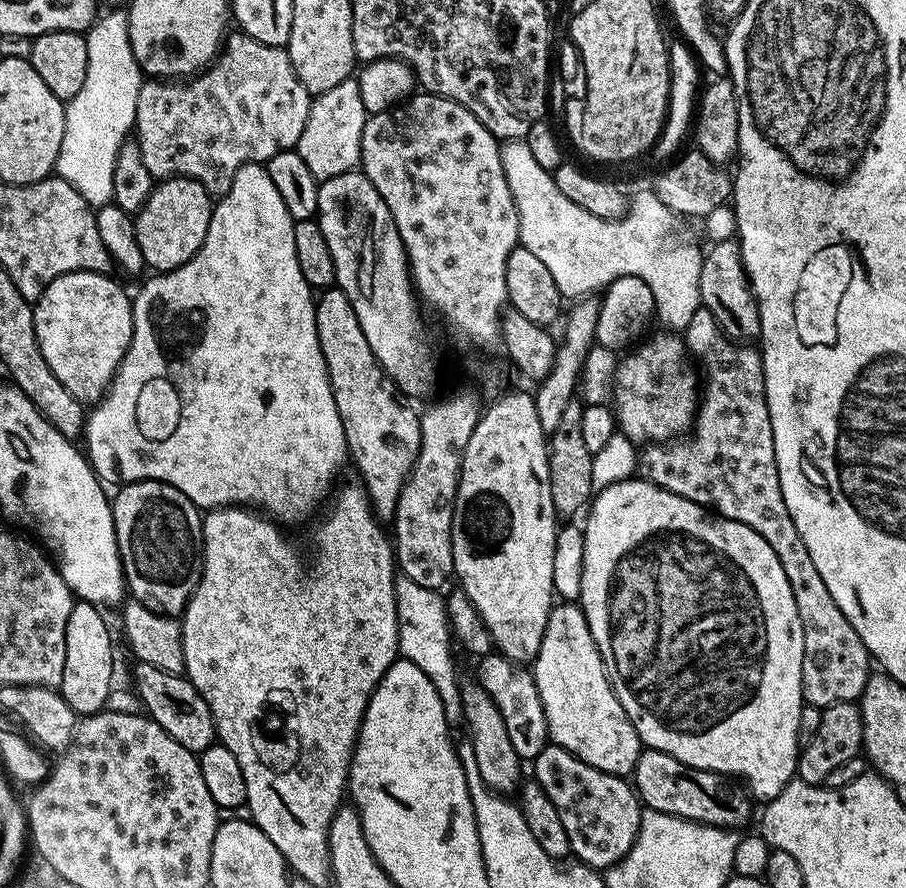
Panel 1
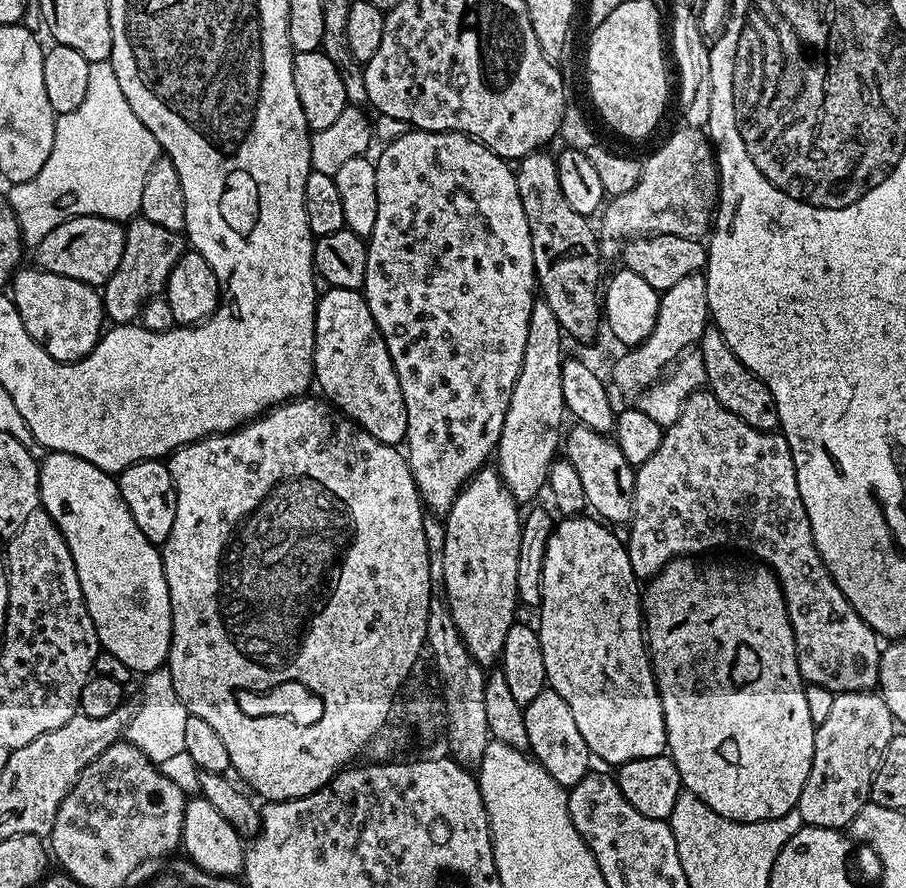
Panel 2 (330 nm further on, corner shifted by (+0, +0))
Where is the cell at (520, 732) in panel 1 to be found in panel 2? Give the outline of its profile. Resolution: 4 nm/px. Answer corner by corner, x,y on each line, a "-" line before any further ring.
545,686
524,708
524,721
531,755
566,790
573,788
583,776
589,775
590,753
582,734
578,734
574,714
570,714
570,706
566,706
562,694
558,694
551,686

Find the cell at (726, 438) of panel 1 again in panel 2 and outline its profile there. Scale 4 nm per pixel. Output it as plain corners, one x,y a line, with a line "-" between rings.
699,390
691,394
681,408
678,418
673,425
664,428
662,442
657,450
643,464
635,469
635,490
632,492
632,518
628,524
626,547
632,572
638,578
652,576
656,571
663,569
668,561
673,558
684,558
689,554
705,552
710,548
722,548
729,539
738,540
748,546
755,554
778,573
774,576
774,584
778,587
778,600
782,604
782,612
788,616
784,621
785,631
792,637
799,654
799,665
809,684
820,685
835,694
843,692
860,692
873,689
878,683
880,672
881,647
873,630
860,618
859,609
841,592
834,580
833,571
830,570
826,558
822,557
813,540
811,524
798,491
797,474
789,444
784,435
777,431
758,430
728,411
718,402
709,390

